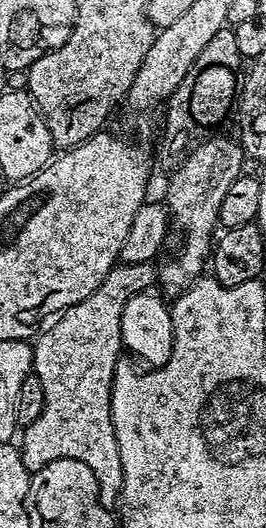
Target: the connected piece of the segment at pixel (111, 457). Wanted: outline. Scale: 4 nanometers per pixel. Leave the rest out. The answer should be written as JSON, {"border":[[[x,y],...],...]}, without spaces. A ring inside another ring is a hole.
{"border":[[[121,262],[114,266],[111,272],[107,272],[103,284],[99,284],[99,288],[95,288],[95,292],[91,292],[87,300],[79,300],[79,304],[61,311],[56,321],[46,325],[32,343],[32,373],[37,374],[43,384],[45,403],[43,412],[39,412],[39,420],[24,427],[20,435],[22,438],[21,442],[19,438],[19,449],[23,464],[32,472],[43,464],[51,464],[51,460],[60,458],[83,460],[91,468],[91,472],[95,472],[101,503],[107,507],[112,507],[120,499],[123,484],[123,464],[119,464],[119,444],[115,440],[115,428],[111,424],[111,388],[115,368],[123,354],[120,317],[127,300],[136,294],[146,293],[156,281],[157,268],[153,262],[137,264]]]}

